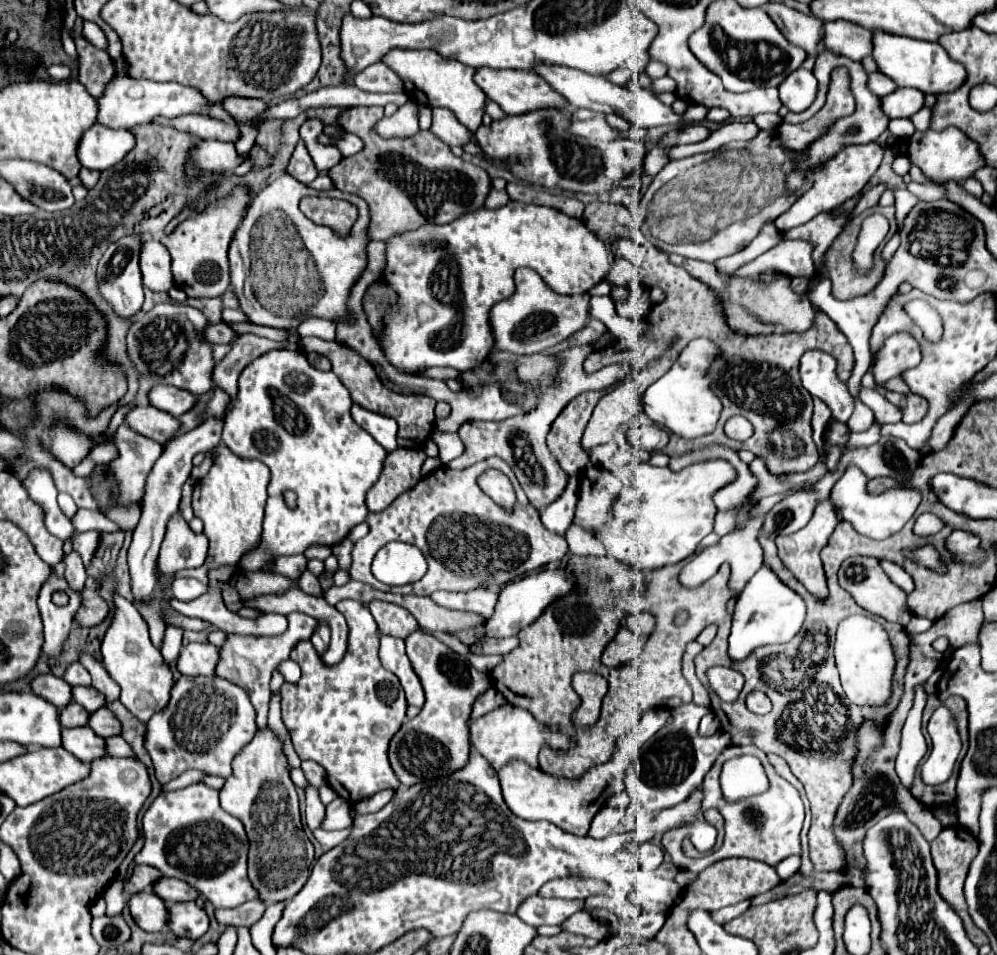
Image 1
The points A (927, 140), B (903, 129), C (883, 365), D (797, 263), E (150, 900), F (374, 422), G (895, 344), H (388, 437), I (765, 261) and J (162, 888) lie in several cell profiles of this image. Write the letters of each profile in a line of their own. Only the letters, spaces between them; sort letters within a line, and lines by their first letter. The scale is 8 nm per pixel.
A
B
C G
D I
E
F H
J

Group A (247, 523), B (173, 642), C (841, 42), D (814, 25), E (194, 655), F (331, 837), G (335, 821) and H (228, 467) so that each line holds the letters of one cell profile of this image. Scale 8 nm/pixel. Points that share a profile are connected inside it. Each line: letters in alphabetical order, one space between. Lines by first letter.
A H
B
C
D
E
F
G

